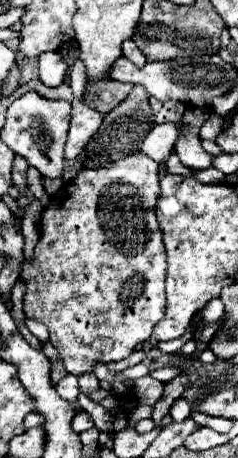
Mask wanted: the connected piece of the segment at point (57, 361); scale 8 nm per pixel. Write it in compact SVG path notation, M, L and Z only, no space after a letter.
M45 342L45 356L49 358L49 362L51 362L51 380L53 380L53 384L57 384L67 372L65 372L65 366L63 366L63 362L61 362L61 358L59 358L59 354L57 354L57 350L53 350L53 344L51 342Z

